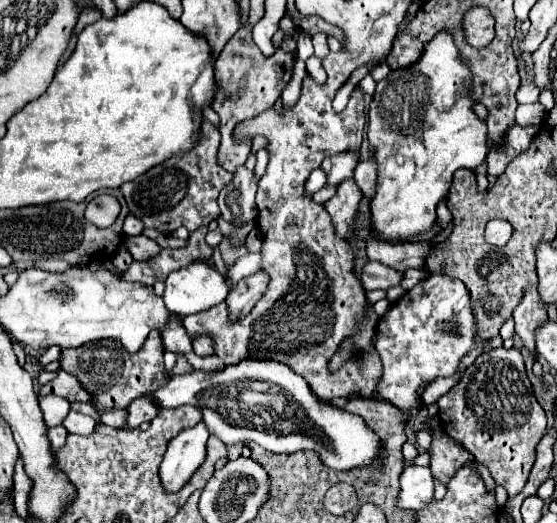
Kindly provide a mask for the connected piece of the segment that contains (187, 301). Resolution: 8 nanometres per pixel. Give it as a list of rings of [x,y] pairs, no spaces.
[[[203,261],[173,271],[165,283],[165,307],[181,317],[215,307],[229,293],[225,277]]]

